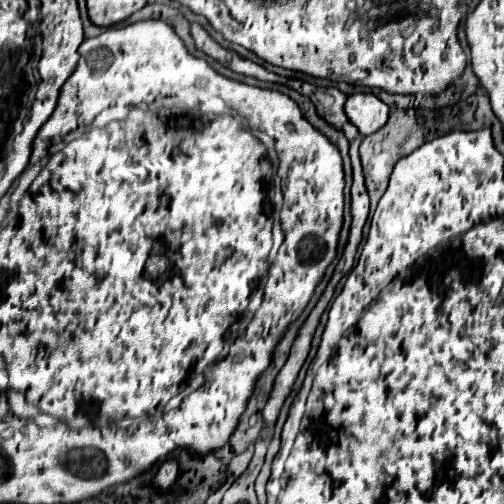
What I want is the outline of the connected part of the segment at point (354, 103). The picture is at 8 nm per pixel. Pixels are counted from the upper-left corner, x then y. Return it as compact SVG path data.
M351 94L345 102L345 114L363 136L369 136L387 124L389 106L375 94Z

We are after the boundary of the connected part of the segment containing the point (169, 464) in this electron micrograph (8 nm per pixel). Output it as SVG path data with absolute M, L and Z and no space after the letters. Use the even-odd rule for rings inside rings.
M165 460L161 466L159 466L159 472L155 476L155 486L161 488L161 490L169 490L173 488L175 480L177 480L177 472L179 472L179 466L175 460Z

